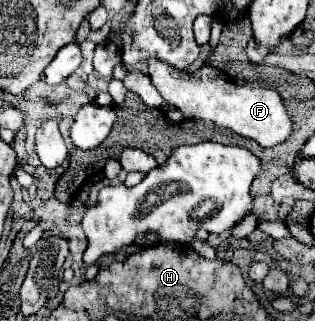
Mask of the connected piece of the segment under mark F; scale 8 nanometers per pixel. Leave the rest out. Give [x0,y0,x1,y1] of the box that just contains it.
[149,59,293,147]

